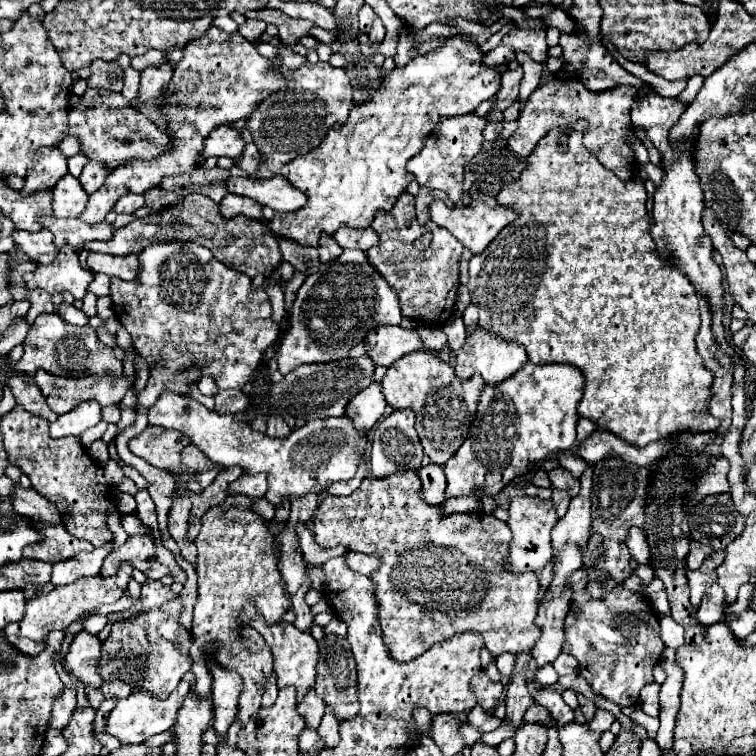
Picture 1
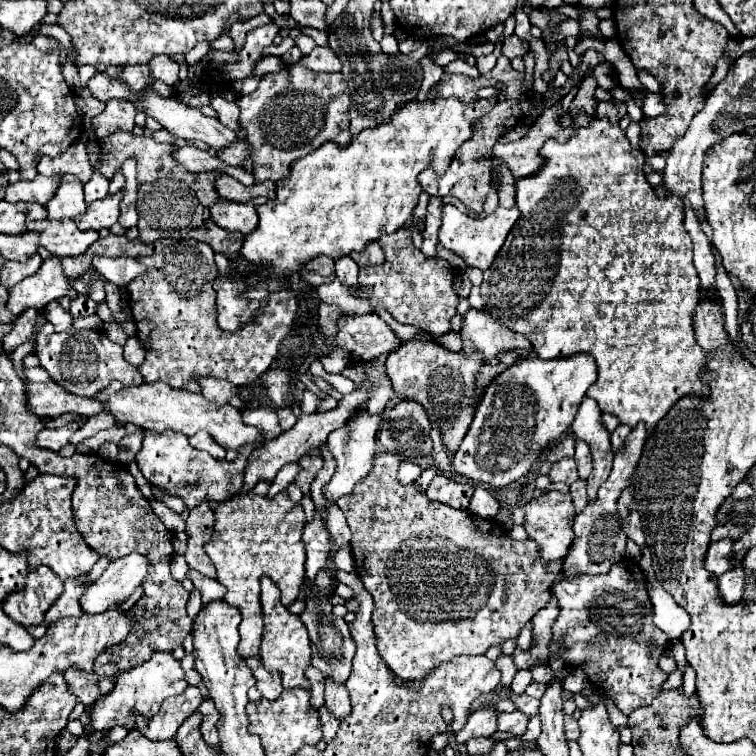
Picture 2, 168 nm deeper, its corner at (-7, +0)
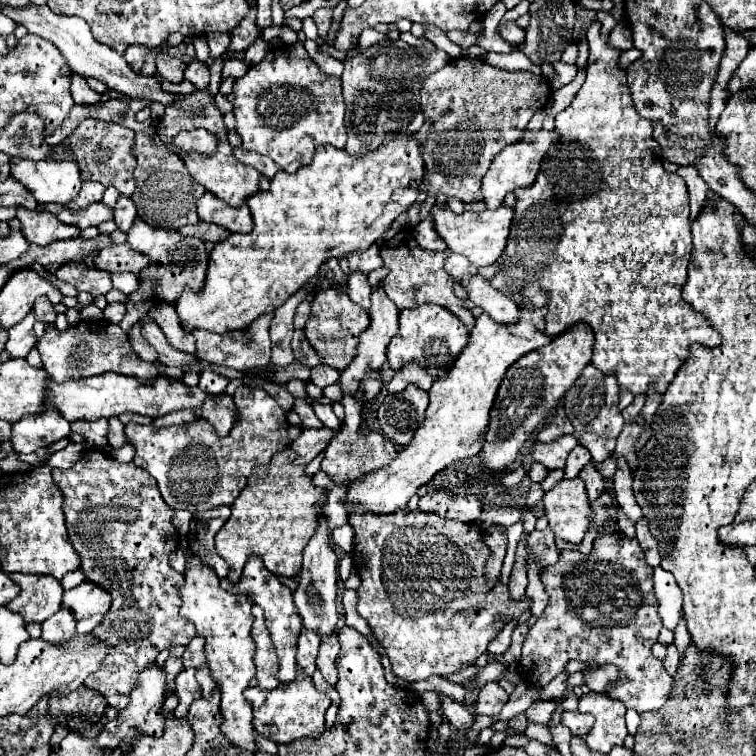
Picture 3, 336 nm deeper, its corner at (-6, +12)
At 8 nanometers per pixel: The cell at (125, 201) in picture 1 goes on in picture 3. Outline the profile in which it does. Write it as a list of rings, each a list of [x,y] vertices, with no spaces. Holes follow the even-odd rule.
[[[121,196],[119,202],[117,202],[117,206],[115,206],[115,218],[113,218],[115,224],[117,224],[117,228],[121,232],[127,232],[131,228],[131,224],[133,224],[135,218],[137,218],[137,210],[135,210],[133,200]]]

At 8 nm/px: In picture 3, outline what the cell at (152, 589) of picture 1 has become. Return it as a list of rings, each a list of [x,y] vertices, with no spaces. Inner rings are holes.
[[[99,450],[87,452],[87,456],[69,470],[53,468],[53,482],[63,492],[69,542],[81,558],[79,568],[85,574],[85,582],[93,582],[111,594],[111,608],[91,634],[115,650],[109,650],[105,664],[85,680],[85,686],[99,692],[111,708],[123,710],[129,704],[129,692],[137,686],[137,674],[149,668],[161,650],[177,644],[187,646],[197,634],[193,624],[179,614],[181,598],[177,592],[183,586],[183,574],[169,566],[169,554],[177,548],[177,530],[171,524],[175,510],[161,500],[157,482],[145,470],[133,462],[119,464]]]

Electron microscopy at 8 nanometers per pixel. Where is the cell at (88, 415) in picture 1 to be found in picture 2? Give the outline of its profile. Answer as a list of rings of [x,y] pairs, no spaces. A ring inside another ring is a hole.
[[[70,422],[68,426],[56,428],[56,430],[48,430],[48,428],[46,428],[46,430],[42,430],[42,432],[38,434],[36,442],[38,442],[38,446],[42,446],[42,448],[60,450],[60,448],[64,448],[64,446],[70,442],[72,434],[74,434],[78,428],[80,428],[80,422]]]

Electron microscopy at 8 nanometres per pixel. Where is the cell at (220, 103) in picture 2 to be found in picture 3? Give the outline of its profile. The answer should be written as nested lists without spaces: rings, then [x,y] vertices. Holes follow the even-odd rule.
[[[192,61],[187,64],[184,72],[185,78],[195,85],[198,90],[204,90],[210,83],[209,67],[200,61]]]

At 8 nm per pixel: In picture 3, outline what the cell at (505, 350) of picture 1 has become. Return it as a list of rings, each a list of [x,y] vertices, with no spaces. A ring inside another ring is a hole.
[[[473,274],[463,280],[463,286],[467,288],[469,300],[473,300],[475,306],[481,306],[493,320],[499,324],[515,324],[519,318],[519,306],[505,296],[501,290],[493,288],[489,280],[485,280],[479,274]]]

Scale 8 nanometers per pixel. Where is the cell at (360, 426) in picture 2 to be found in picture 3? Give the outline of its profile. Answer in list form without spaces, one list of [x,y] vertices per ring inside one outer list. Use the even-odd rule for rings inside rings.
[[[319,516],[317,534],[307,544],[305,554],[303,554],[303,568],[301,568],[299,584],[293,592],[293,598],[303,618],[303,626],[319,632],[321,638],[335,634],[335,624],[339,620],[337,610],[335,610],[335,596],[337,596],[337,556],[335,556],[335,550],[329,546],[329,532],[327,532],[325,518]]]

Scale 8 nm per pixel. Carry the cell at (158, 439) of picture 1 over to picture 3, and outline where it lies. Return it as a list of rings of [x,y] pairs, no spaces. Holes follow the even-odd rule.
[[[243,385],[233,394],[239,408],[239,422],[227,436],[217,436],[207,420],[193,420],[181,426],[141,426],[125,424],[127,442],[135,448],[133,464],[147,470],[159,486],[161,498],[169,508],[205,512],[217,506],[231,506],[245,488],[255,466],[269,464],[275,452],[287,446],[287,414],[265,390]],[[187,448],[187,454],[181,454]]]

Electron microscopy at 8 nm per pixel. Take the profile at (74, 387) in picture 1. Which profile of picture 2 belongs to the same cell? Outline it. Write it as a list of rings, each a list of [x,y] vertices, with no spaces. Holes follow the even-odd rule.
[[[26,368],[26,394],[28,402],[40,418],[56,418],[60,414],[78,414],[78,416],[92,416],[102,412],[102,404],[94,398],[74,396],[66,392],[60,384],[52,382],[44,368]]]

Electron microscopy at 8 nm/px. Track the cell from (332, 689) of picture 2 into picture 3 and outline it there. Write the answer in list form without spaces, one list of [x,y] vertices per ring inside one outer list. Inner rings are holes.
[[[337,634],[327,636],[327,638],[321,642],[321,650],[319,650],[319,656],[317,656],[317,668],[319,668],[319,672],[323,674],[323,678],[325,678],[331,686],[337,684],[337,668],[335,668],[337,654],[339,654]]]

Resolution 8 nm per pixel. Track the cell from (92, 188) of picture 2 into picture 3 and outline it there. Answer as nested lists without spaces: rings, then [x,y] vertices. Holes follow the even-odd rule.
[[[83,182],[83,188],[77,194],[77,200],[73,200],[69,204],[69,208],[71,210],[81,210],[81,208],[87,208],[89,204],[101,202],[103,192],[105,192],[105,188],[101,184],[97,184],[97,182]]]

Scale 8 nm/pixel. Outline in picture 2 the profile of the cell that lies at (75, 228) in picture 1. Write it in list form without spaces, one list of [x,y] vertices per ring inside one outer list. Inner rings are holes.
[[[48,220],[40,232],[40,244],[56,256],[78,256],[98,240],[98,232],[82,232],[74,220]]]

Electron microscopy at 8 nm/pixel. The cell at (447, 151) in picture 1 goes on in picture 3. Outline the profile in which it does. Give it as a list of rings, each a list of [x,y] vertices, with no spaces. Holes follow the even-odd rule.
[[[455,58],[439,72],[429,74],[421,88],[425,124],[413,134],[421,144],[425,176],[420,184],[413,182],[413,188],[423,190],[429,196],[455,196],[463,204],[479,202],[481,178],[485,176],[495,152],[501,152],[507,144],[523,140],[527,122],[539,108],[545,108],[549,94],[551,88],[543,76],[531,72],[509,74],[489,68],[487,62],[477,58]],[[485,142],[497,146],[485,148]]]

